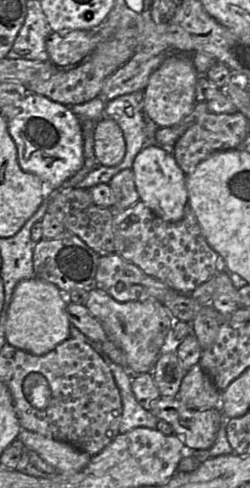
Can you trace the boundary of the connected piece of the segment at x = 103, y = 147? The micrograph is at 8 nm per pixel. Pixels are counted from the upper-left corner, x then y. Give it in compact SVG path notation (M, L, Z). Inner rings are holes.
M103 116L94 131L94 153L97 162L106 167L121 163L126 153L126 142L119 125Z

